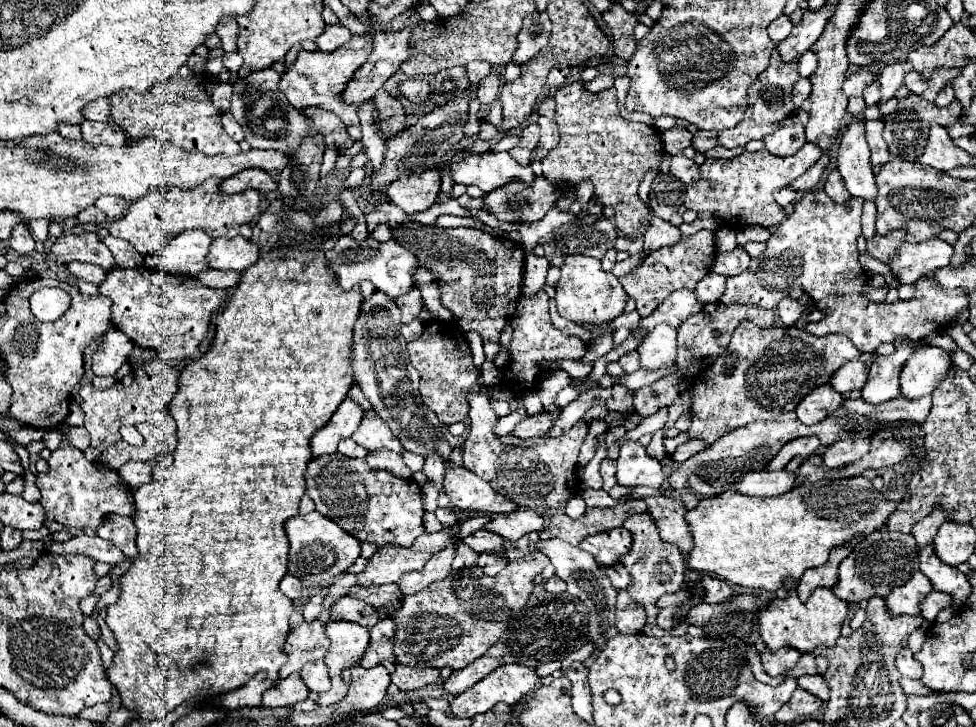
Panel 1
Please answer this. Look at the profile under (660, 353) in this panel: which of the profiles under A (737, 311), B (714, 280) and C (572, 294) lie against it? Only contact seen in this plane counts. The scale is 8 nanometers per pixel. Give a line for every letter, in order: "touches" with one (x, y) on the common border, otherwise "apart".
A: touches (676, 345)
B: apart
C: apart

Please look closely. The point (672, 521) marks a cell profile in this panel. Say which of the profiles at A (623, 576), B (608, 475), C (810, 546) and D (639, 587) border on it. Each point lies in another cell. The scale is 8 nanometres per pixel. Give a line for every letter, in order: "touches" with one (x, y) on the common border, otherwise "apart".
A: apart
B: apart
C: touches (690, 535)
D: touches (665, 539)

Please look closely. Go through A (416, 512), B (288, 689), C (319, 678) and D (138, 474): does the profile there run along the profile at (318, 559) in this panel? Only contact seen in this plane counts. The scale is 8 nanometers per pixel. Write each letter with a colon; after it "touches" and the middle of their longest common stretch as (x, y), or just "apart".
A: touches (338, 525)
B: apart
C: apart
D: apart

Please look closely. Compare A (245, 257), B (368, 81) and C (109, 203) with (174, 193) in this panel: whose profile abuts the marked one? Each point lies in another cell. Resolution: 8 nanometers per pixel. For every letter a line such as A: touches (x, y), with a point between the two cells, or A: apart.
A: touches (225, 236)
B: apart
C: touches (121, 215)

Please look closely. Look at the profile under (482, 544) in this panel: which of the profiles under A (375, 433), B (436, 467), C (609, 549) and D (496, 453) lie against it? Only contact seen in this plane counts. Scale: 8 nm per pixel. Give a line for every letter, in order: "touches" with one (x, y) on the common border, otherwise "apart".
A: apart
B: apart
C: apart
D: apart

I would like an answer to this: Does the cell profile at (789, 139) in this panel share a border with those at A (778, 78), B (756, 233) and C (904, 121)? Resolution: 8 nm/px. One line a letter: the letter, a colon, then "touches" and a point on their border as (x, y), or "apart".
A: touches (772, 132)
B: apart
C: apart

